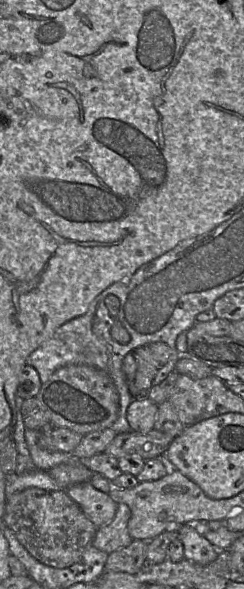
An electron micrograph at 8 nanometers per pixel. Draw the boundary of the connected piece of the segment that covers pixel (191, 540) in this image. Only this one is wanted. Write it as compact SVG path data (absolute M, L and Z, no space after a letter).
M183 524L178 527L178 539L184 546L184 558L200 565L207 565L216 560L219 550L204 536L204 529L197 529L195 524Z

